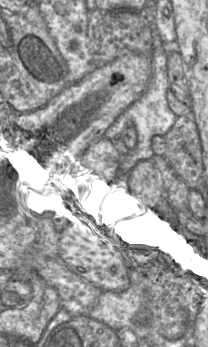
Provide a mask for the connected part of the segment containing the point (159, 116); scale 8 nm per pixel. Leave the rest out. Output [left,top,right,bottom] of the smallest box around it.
[104,30,177,176]

